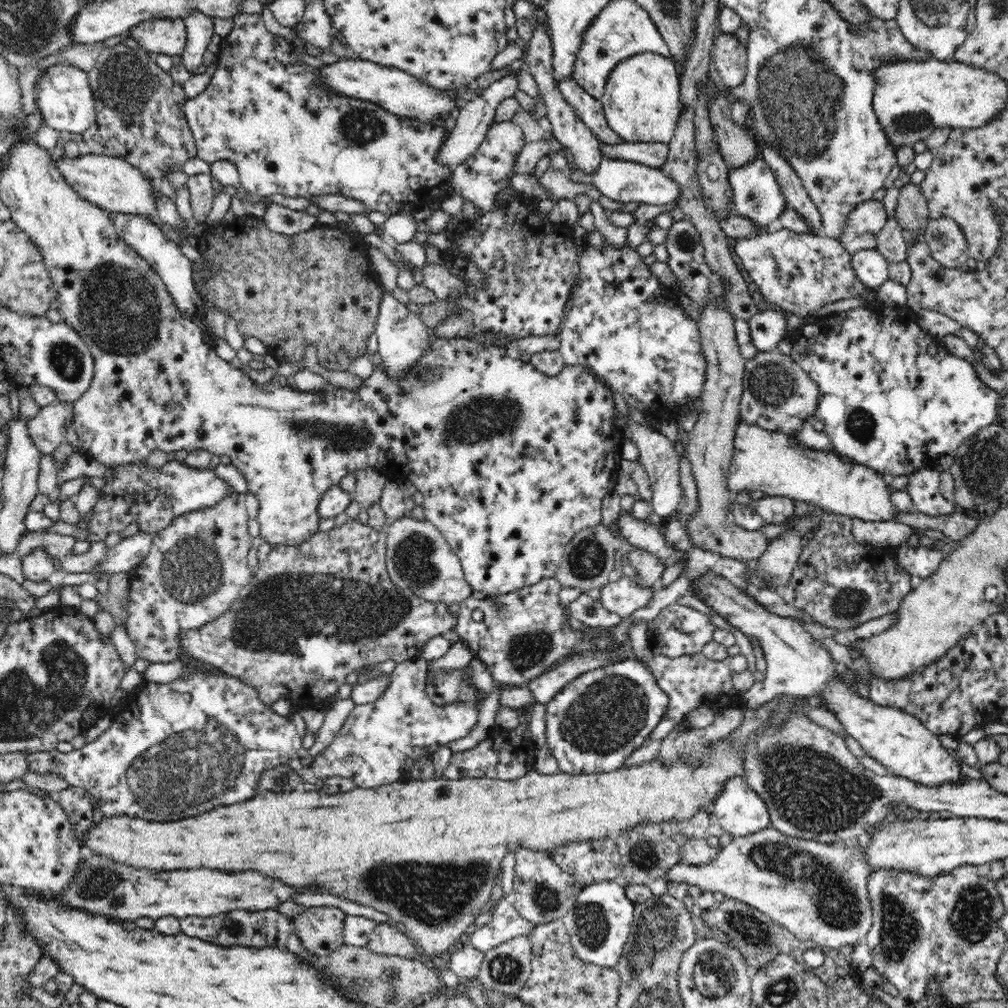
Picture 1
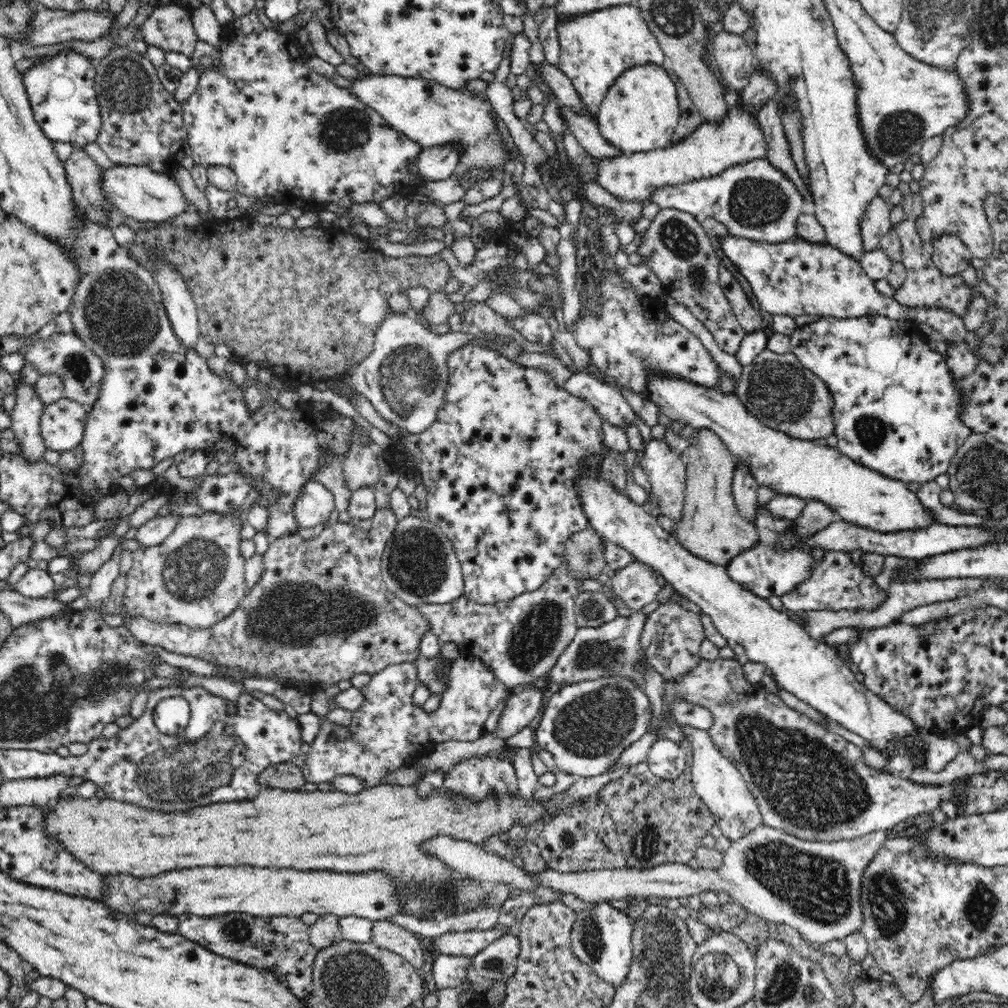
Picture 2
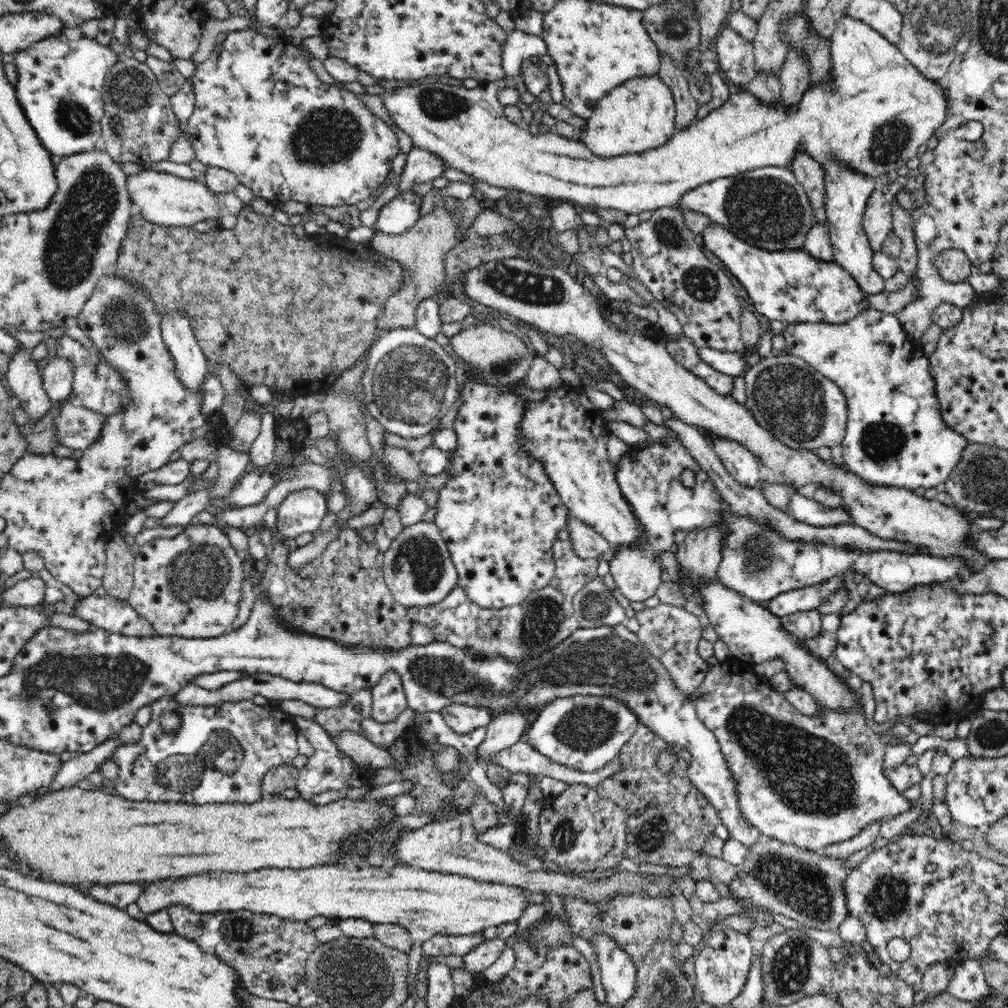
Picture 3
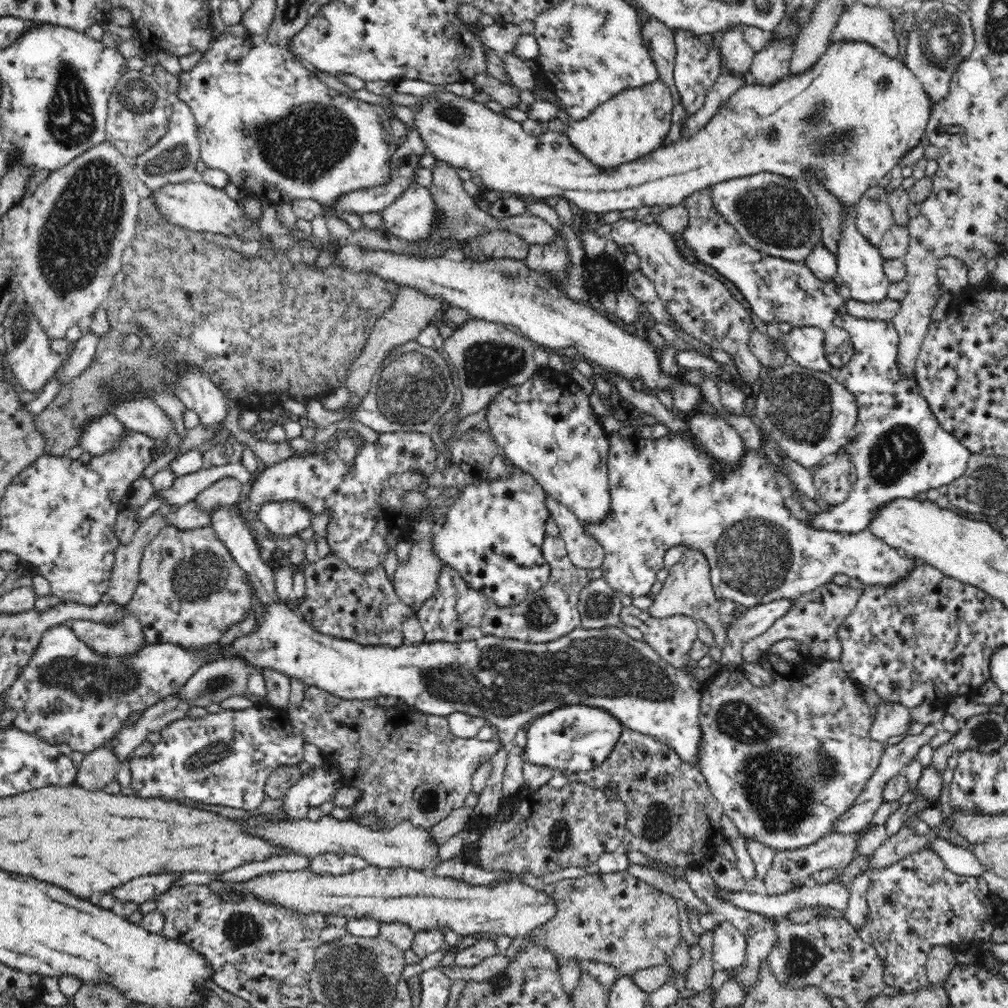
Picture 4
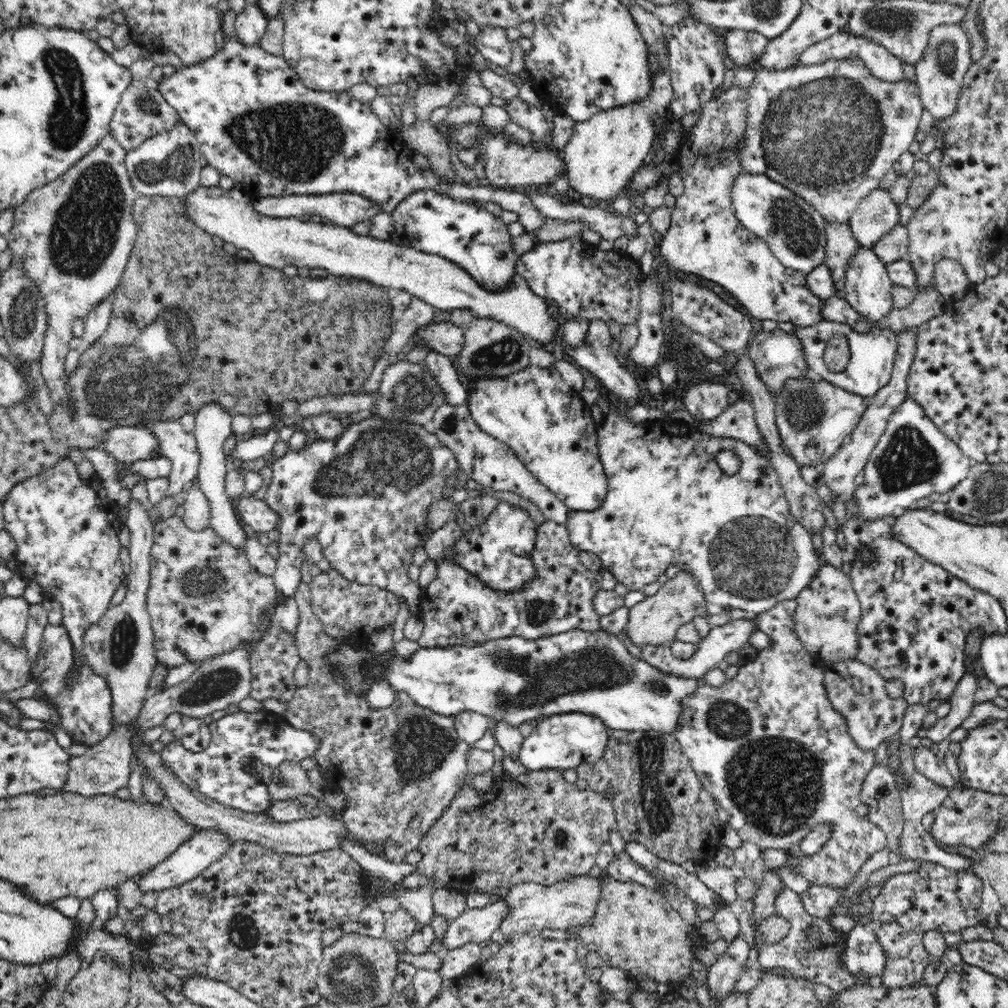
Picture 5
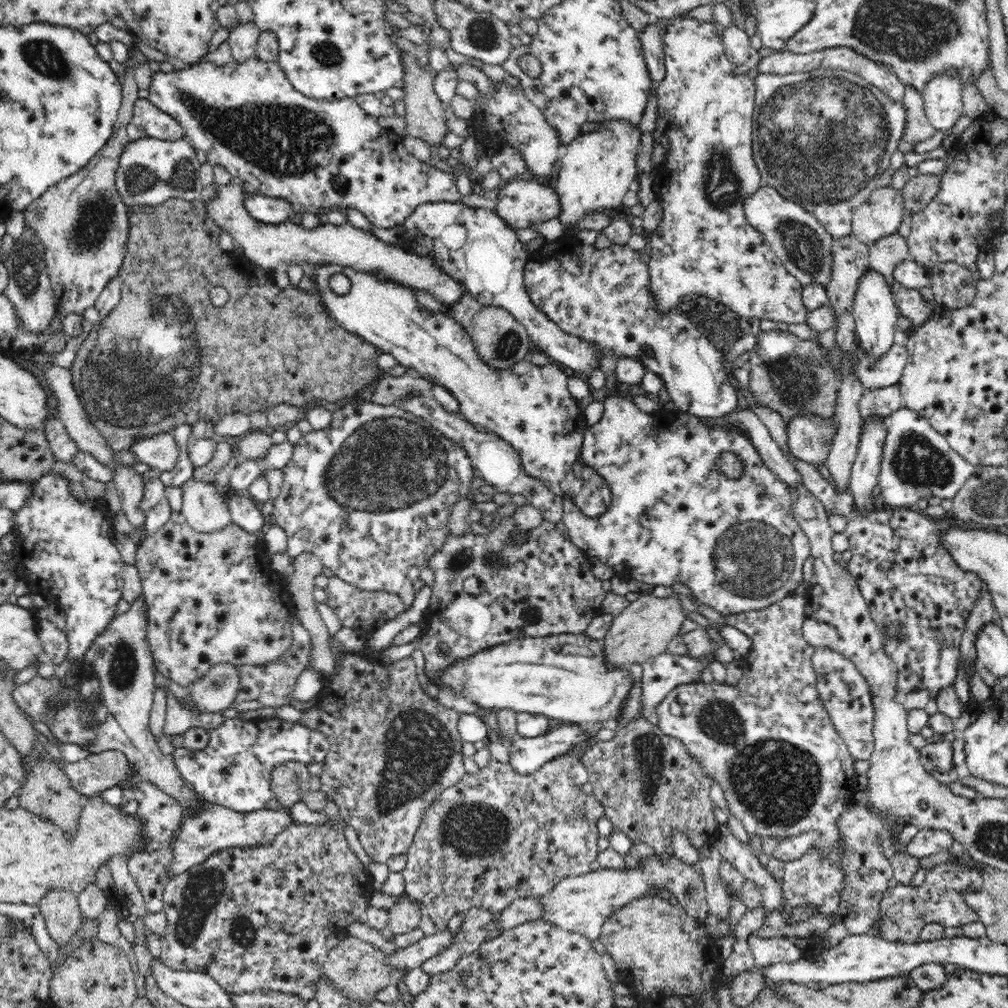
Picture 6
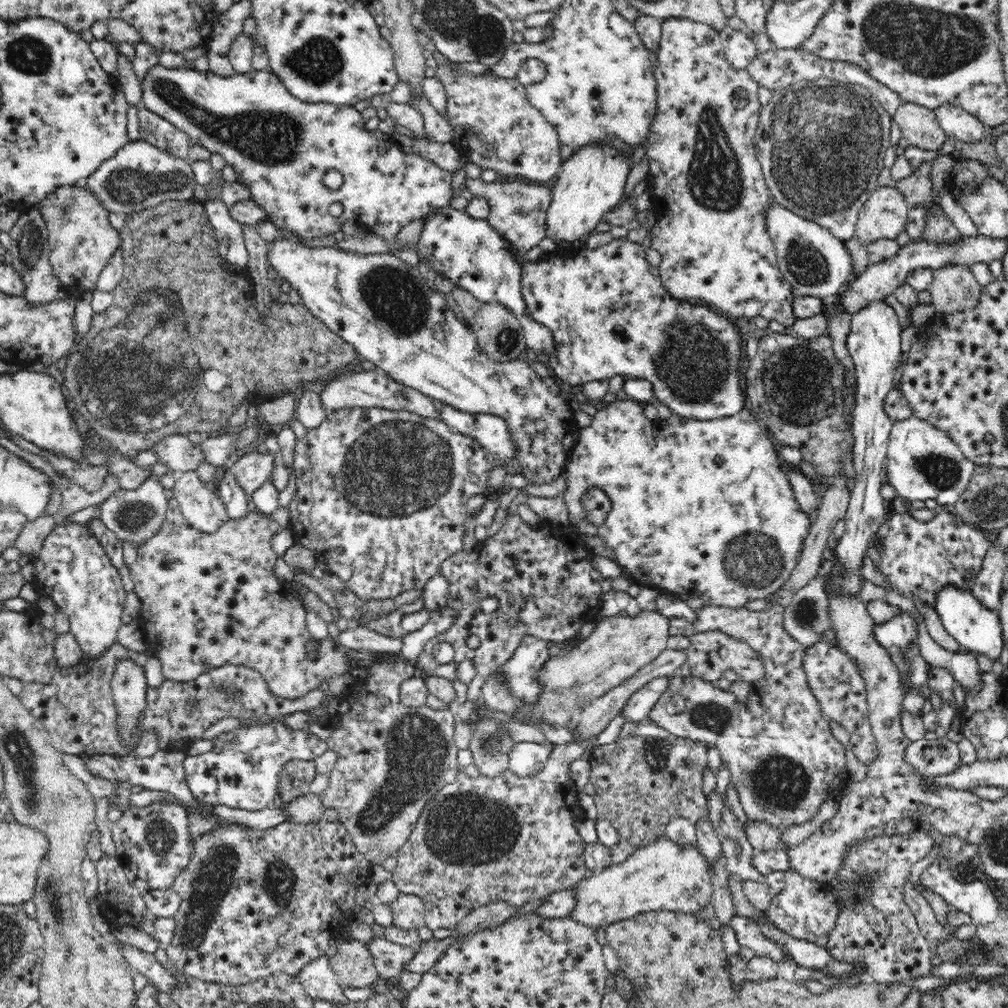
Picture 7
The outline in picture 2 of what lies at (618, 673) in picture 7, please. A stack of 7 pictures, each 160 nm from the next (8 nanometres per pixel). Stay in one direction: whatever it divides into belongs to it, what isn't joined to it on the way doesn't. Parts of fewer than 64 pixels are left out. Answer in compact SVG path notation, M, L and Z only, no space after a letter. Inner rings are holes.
M695 429L687 442L688 455L684 458L687 485L676 538L684 549L696 557L714 565L726 566L738 554L759 544L759 532L735 505L731 489L735 474L734 456L724 441L710 430Z

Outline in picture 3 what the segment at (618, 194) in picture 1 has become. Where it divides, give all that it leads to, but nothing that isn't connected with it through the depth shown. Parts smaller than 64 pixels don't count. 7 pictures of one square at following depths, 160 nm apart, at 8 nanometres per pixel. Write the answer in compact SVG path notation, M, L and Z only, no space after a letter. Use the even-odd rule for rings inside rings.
M765 166L728 178L717 178L684 194L681 209L704 214L749 246L769 252L803 250L808 232L816 226L813 206L790 168Z

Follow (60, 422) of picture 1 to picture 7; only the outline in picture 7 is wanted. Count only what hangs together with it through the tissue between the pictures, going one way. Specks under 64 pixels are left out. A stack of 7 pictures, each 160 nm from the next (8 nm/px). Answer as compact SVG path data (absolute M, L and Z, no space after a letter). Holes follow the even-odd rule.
M173 434L163 438L153 446L158 460L168 468L183 472L196 471L205 460L201 443L193 443L187 436Z

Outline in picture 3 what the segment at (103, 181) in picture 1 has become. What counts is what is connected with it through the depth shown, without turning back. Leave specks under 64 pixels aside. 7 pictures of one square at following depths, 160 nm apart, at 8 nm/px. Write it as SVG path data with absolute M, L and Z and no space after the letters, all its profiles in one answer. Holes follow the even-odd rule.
M143 170L138 175L128 175L128 193L134 208L144 219L156 225L192 229L200 222L217 221L221 216L221 203L218 195L202 180L183 179L166 172Z

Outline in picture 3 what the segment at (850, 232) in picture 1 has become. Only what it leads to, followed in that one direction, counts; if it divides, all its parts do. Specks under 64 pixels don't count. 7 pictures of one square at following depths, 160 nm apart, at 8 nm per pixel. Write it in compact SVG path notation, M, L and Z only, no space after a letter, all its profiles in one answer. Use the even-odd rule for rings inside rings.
M879 187L872 192L866 202L862 226L872 249L875 252L881 251L884 240L893 231L893 217L891 202L888 202L888 196L884 195Z

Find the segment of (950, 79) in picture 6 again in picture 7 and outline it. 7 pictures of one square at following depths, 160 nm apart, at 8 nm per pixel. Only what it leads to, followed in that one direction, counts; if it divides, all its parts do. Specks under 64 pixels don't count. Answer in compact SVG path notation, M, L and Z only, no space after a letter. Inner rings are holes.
M942 105L933 110L942 130L958 144L980 142L986 127L970 113L954 105Z

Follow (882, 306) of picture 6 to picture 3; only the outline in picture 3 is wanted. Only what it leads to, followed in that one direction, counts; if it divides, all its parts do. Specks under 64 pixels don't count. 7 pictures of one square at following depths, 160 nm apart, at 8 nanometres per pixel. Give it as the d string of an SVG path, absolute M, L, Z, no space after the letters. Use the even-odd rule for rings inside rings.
M832 161L825 166L825 180L827 188L826 215L828 215L828 229L832 241L834 262L852 275L856 285L864 291L866 296L878 294L885 290L885 278L874 269L875 251L862 226L866 202L872 192L879 187L878 179L866 177L862 173L854 173L844 167L840 168L838 163Z

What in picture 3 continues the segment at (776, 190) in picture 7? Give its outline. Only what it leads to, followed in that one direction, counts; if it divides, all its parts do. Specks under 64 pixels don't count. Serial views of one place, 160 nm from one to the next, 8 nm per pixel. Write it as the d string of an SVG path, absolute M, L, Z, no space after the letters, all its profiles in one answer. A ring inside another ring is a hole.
M846 14L837 22L836 28L833 30L830 38L830 57L832 57L832 60L830 60L830 72L828 72L828 76L824 76L824 80L820 80L820 82L810 82L808 88L806 88L806 92L802 94L802 98L798 100L798 104L796 104L794 108L787 108L787 106L783 104L784 100L781 100L781 98L778 102L762 102L750 91L743 88L736 93L730 93L720 107L712 109L704 118L695 120L684 130L676 131L669 138L668 142L665 142L662 146L641 153L610 158L600 158L596 156L582 141L578 141L576 138L566 138L561 134L553 132L553 130L532 135L524 125L517 125L516 123L510 122L505 115L504 106L500 104L496 97L496 92L502 87L501 81L483 82L480 86L473 89L455 87L442 83L420 85L406 83L404 88L386 90L383 95L383 102L392 120L398 125L398 128L404 130L404 132L410 136L413 146L431 152L440 157L440 159L446 163L446 166L456 168L456 170L460 170L460 172L464 172L464 174L470 177L477 178L478 181L482 181L493 187L504 188L506 190L510 188L510 190L517 190L536 197L545 197L556 202L568 201L572 204L577 203L578 205L582 205L584 208L592 206L591 208L593 208L594 211L597 209L614 209L627 213L628 215L633 214L639 216L642 212L656 211L660 208L681 209L680 202L682 198L684 198L684 194L688 194L690 190L694 190L694 188L698 186L702 186L708 182L714 182L717 178L728 178L738 173L745 173L754 169L764 168L765 166L790 168L791 162L798 153L810 155L814 161L820 163L820 166L822 166L824 170L828 163L834 161L834 163L840 165L840 168L844 167L844 169L850 169L850 171L854 171L854 173L862 173L862 175L866 175L866 177L872 179L878 179L880 174L892 172L892 170L896 170L897 168L900 169L900 166L904 166L910 158L919 156L922 149L924 149L926 140L932 138L934 130L936 130L936 128L944 122L944 118L946 118L944 84L926 79L926 77L902 55L896 45L892 45L888 39L884 38L884 35L880 35L880 33L872 29L872 27L862 23L862 21L856 21L856 19L852 19L852 17Z

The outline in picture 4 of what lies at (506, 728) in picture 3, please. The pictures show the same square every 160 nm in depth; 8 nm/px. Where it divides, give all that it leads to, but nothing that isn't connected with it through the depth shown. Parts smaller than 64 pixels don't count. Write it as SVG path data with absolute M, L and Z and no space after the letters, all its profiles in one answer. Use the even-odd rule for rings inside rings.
M308 687L299 708L286 709L288 720L303 736L306 743L317 746L323 756L323 764L340 769L340 782L344 787L354 787L359 801L352 808L354 820L369 828L366 816L377 818L376 827L391 829L400 822L409 821L420 829L427 829L444 820L453 810L465 806L472 790L472 774L479 764L501 750L495 739L480 742L477 738L457 738L452 735L446 717L426 715L398 699L397 706L386 708L374 700L348 702L317 687Z

